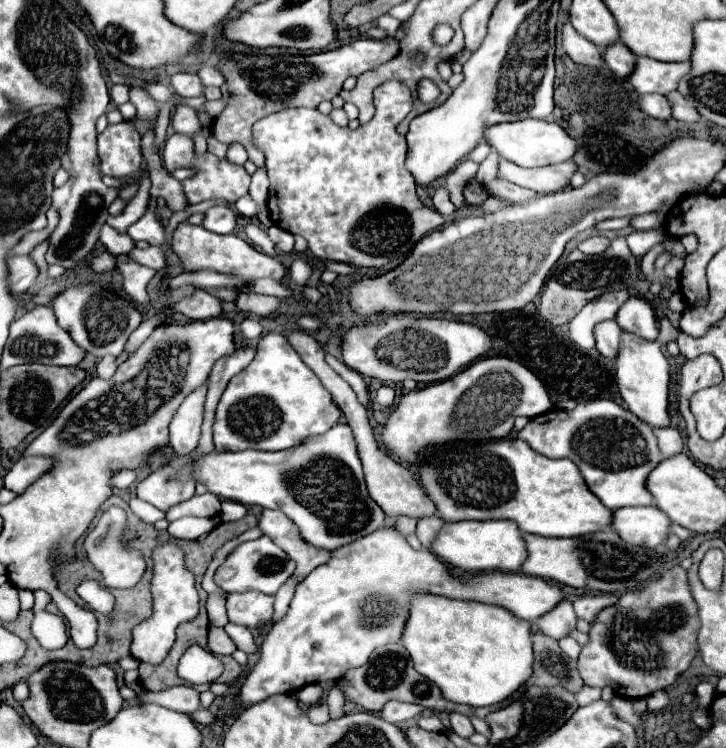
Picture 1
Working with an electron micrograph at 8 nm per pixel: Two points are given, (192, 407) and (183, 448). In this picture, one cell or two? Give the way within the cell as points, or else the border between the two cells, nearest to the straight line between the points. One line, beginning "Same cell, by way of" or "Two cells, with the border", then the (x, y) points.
Same cell, by way of (183, 429)

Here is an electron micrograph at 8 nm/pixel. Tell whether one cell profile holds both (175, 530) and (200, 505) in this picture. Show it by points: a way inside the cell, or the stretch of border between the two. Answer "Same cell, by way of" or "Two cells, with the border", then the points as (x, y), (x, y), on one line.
Two cells, with the border (170, 523), (174, 522), (175, 520), (180, 520), (181, 518), (187, 516), (219, 516)

